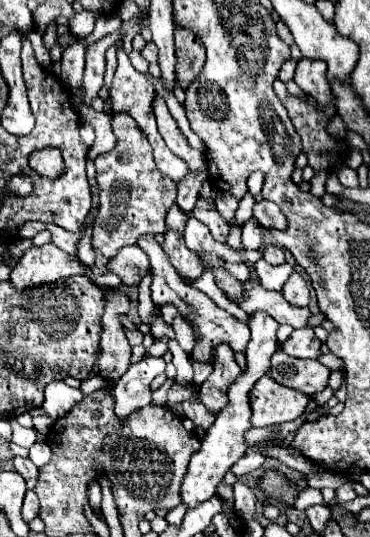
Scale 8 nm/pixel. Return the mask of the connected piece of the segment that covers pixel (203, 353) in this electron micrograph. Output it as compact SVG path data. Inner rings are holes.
M142 237L138 241L138 247L142 247L146 251L146 255L150 257L150 265L152 265L152 271L154 271L154 279L152 279L152 301L156 307L164 305L164 303L172 303L178 307L180 315L188 317L194 327L198 329L200 333L200 341L196 343L191 358L194 361L201 363L211 363L211 349L214 346L220 345L220 343L228 343L230 349L234 353L246 353L246 345L250 341L250 329L248 325L244 325L242 321L234 319L230 313L226 313L224 309L220 309L206 293L202 293L200 289L194 289L186 283L182 283L180 275L176 275L176 269L172 269L172 263L170 263L170 257L164 253L162 245L156 243L154 237ZM204 361L204 362L203 362Z

